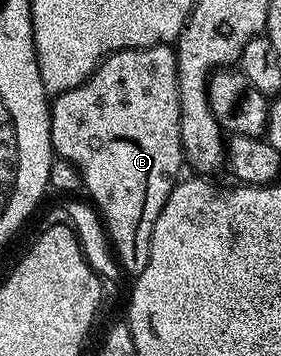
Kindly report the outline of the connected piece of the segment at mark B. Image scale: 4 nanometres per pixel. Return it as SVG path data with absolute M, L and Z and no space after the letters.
M158 43L152 47L130 47L124 51L114 51L108 55L99 68L91 74L81 85L77 85L68 91L58 92L50 100L51 108L51 150L60 159L68 159L78 170L81 176L82 186L87 187L91 194L90 202L97 208L99 215L105 224L106 233L109 236L110 246L117 256L118 264L124 272L131 277L137 277L149 265L149 253L151 252L151 238L153 237L153 225L157 225L157 217L169 197L173 181L180 178L179 170L185 167L183 142L181 141L181 105L179 104L179 70L175 60L175 47L166 43Z

